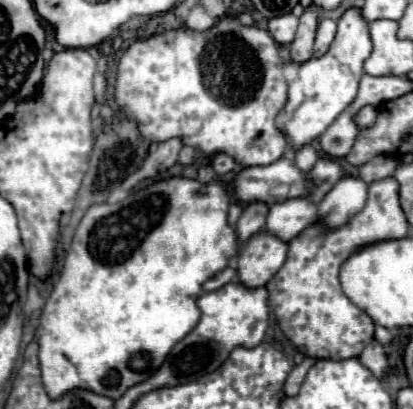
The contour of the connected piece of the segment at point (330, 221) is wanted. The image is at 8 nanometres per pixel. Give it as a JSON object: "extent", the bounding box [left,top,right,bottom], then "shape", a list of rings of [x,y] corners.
{"extent":[319,177,369,229],"shape":[[[343,177],[319,203],[319,221],[333,229],[345,225],[365,207],[369,183],[359,177]]]}

